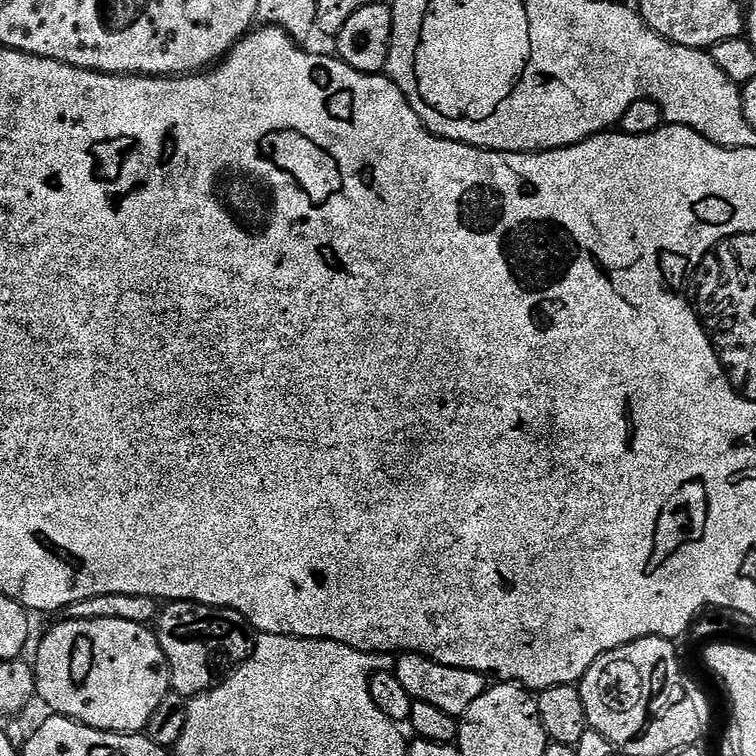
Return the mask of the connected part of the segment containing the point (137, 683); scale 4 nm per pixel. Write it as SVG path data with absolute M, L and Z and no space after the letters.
M118 618L61 619L59 623L41 638L36 648L36 696L44 699L55 715L69 716L71 720L91 728L103 732L143 733L158 702L166 698L172 687L166 654L162 654L155 631L147 624L122 622Z

